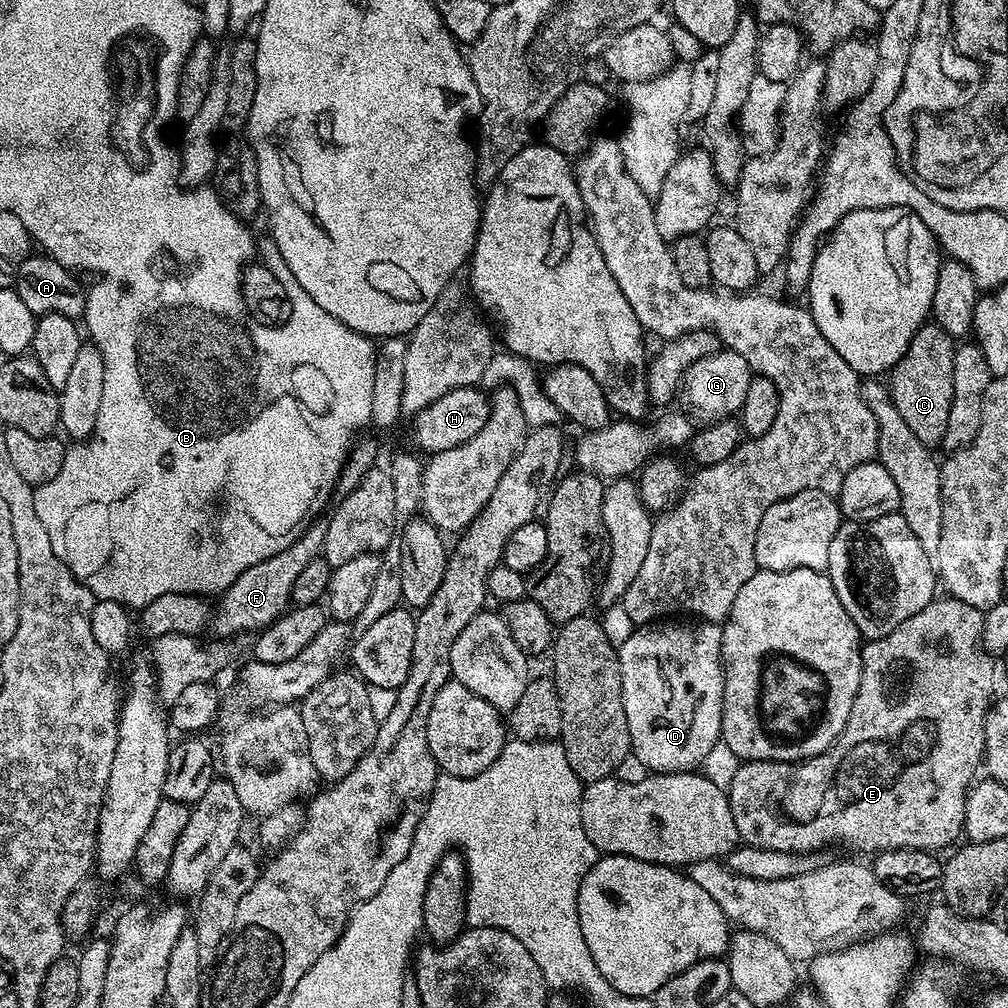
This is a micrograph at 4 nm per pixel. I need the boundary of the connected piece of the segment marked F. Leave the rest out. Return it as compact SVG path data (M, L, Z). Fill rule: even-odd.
M313 519L300 536L290 546L286 546L286 550L242 570L240 577L229 588L223 589L219 597L220 605L217 608L215 605L214 615L210 620L211 631L216 631L213 633L217 637L236 638L239 632L259 633L261 628L267 628L288 611L292 604L294 578L302 574L306 562L317 559L323 553L328 521L319 519Z

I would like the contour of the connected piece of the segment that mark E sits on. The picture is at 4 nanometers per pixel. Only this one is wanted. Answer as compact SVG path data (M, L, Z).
M934 598L922 610L918 610L918 614L914 614L914 618L906 618L906 622L902 622L902 626L894 626L894 630L890 630L890 634L886 634L877 640L869 640L860 649L860 685L858 686L858 694L854 698L854 706L850 706L850 718L846 718L846 726L840 730L838 738L830 745L825 752L817 752L810 757L809 760L801 760L787 764L786 762L778 762L777 760L750 760L741 763L738 774L734 774L734 782L730 782L727 788L730 810L733 811L734 823L737 827L741 841L749 848L765 848L766 850L782 850L783 852L820 852L824 850L827 844L845 844L848 848L853 848L856 852L868 852L867 854L875 854L877 852L885 852L886 850L898 850L899 848L917 848L923 852L929 850L940 850L936 848L944 848L957 835L961 835L964 827L964 801L977 779L978 773L981 771L982 761L984 758L984 727L986 726L986 714L994 703L996 692L996 668L992 665L993 657L982 647L981 636L984 630L985 613L979 608L970 606L961 600L953 600L951 598Z

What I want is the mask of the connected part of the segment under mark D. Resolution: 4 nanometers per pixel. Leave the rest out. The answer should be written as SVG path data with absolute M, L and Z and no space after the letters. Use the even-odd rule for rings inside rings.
M653 622L647 626L637 627L636 631L630 634L630 638L626 638L626 642L622 642L618 646L620 653L620 669L622 670L622 706L626 706L626 726L630 730L630 738L632 739L631 755L642 758L642 762L646 762L649 773L666 773L666 772L696 772L701 767L706 758L706 754L710 754L710 750L714 750L716 744L721 743L722 737L720 727L722 726L722 710L724 709L724 659L722 658L722 634L723 627L716 622L692 622L696 624L668 624L672 622Z

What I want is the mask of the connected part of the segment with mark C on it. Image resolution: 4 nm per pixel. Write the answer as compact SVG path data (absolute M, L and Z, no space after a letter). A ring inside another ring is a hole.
M925 322L918 329L912 339L912 345L902 354L898 363L890 369L892 384L890 383L890 395L898 414L902 414L902 422L914 430L918 442L929 446L936 446L941 443L946 434L946 422L950 419L950 402L954 398L954 338L944 328L938 327L934 322Z

